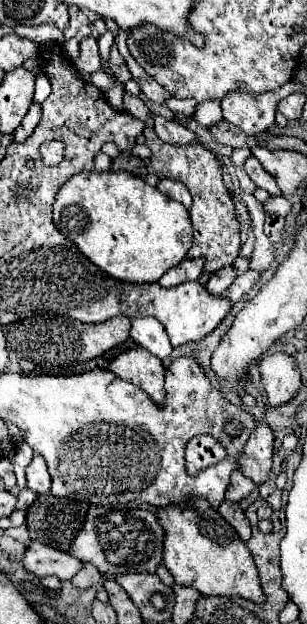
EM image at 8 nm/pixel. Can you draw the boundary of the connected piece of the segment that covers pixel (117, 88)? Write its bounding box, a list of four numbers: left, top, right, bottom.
[104,75,122,111]

